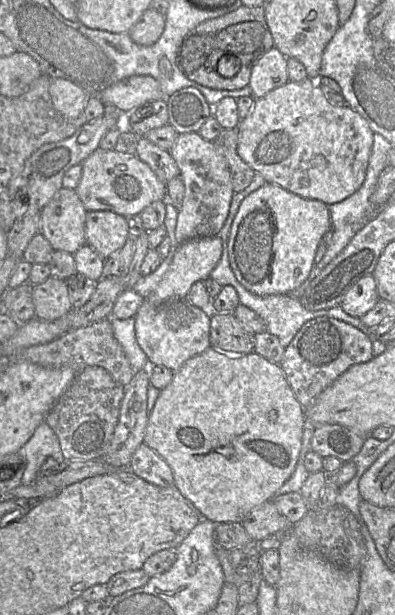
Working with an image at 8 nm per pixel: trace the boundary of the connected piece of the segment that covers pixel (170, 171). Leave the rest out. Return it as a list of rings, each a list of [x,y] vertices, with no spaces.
[[[140,136],[138,139],[136,155],[147,163],[156,176],[166,185],[172,178],[180,175],[180,169],[170,152],[161,149],[144,136]]]

